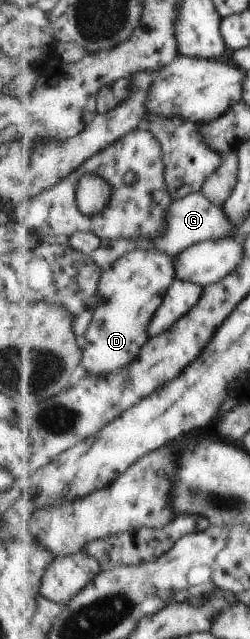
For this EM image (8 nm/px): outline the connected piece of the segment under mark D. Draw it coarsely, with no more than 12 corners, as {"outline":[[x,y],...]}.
{"outline":[[154,248],[119,258],[99,282],[85,334],[88,375],[139,358],[176,280]]}

